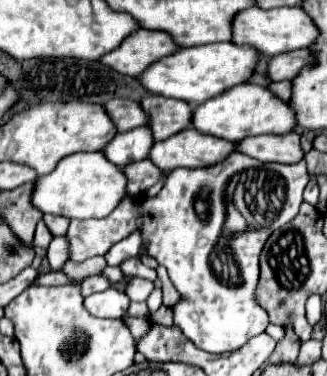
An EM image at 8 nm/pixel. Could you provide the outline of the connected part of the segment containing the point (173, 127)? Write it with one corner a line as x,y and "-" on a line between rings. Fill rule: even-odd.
148,96
140,104
146,112
150,112
150,130
154,140
166,140
192,124
192,108
182,100

